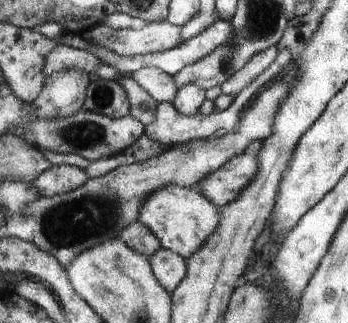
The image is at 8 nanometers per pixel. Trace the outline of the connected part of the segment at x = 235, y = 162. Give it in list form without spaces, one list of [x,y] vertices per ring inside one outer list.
[[[253,142],[242,154],[226,160],[220,168],[216,168],[216,172],[200,178],[198,191],[217,209],[224,208],[232,200],[238,200],[240,190],[248,186],[256,172],[256,154],[259,148],[259,143]]]

